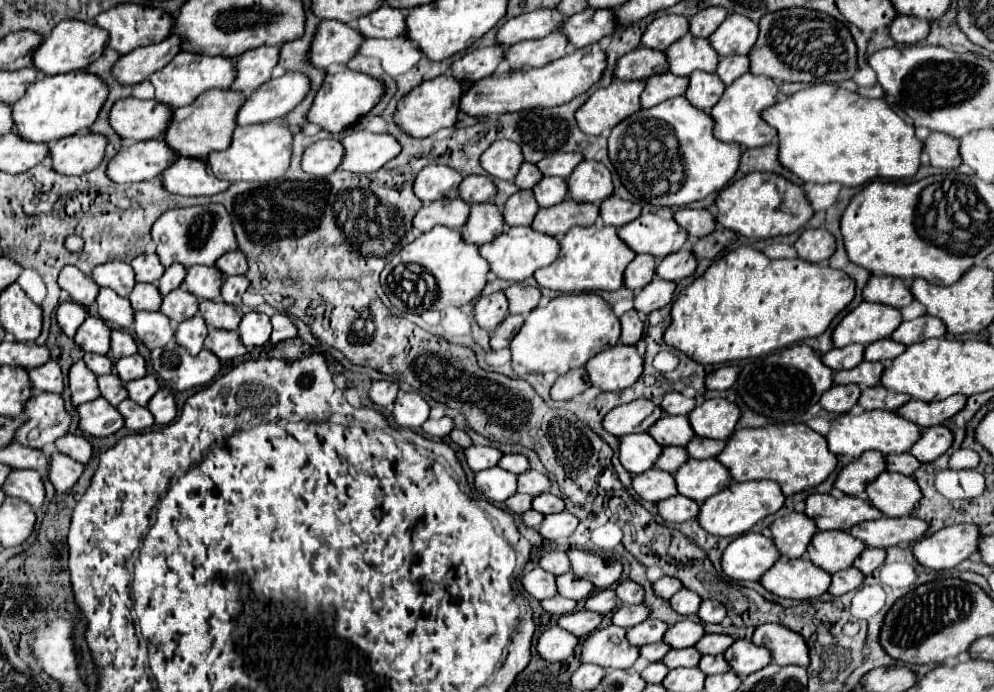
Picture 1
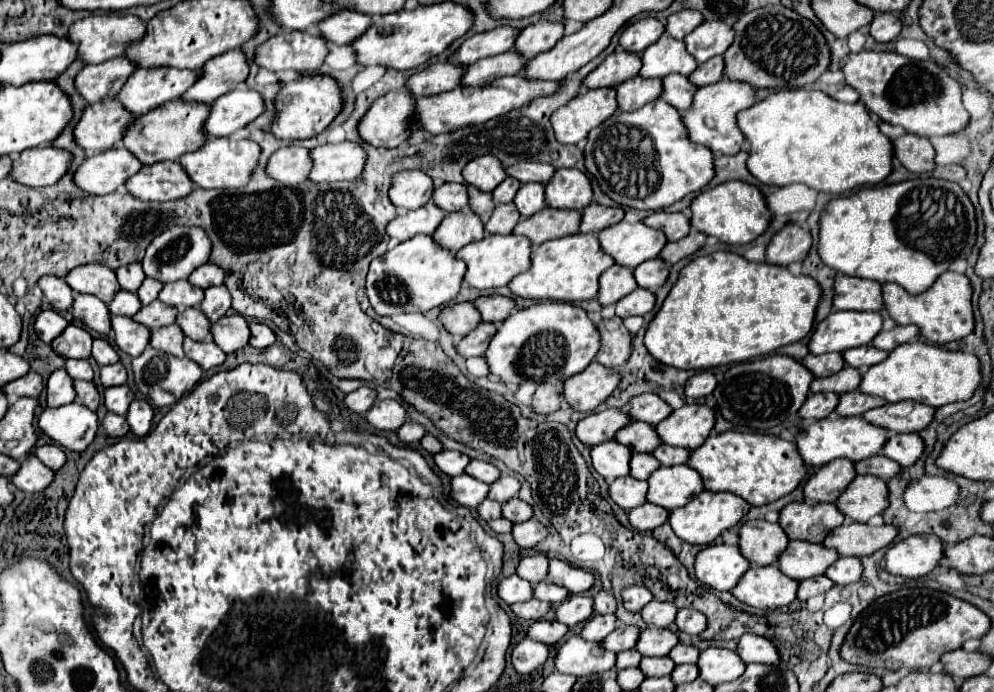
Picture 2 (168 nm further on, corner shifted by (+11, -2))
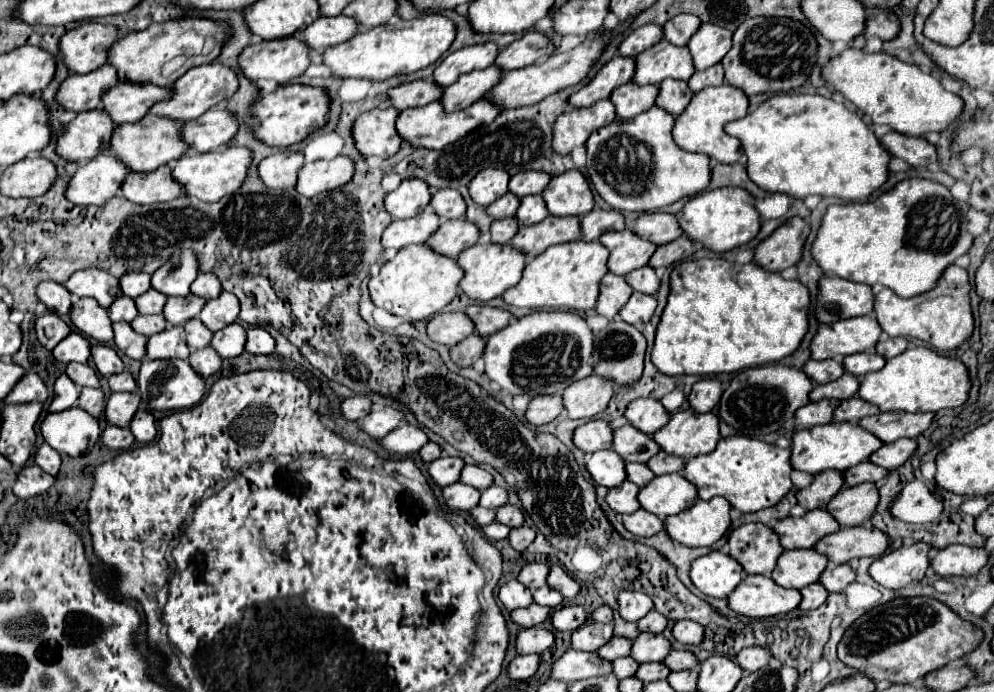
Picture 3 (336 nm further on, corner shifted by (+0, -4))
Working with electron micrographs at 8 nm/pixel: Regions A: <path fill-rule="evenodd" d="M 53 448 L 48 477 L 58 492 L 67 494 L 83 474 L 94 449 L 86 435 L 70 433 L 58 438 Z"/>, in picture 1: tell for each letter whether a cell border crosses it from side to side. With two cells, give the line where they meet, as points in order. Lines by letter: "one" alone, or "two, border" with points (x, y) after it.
A: two, border (54, 449), (65, 453), (73, 459), (77, 459), (84, 465)

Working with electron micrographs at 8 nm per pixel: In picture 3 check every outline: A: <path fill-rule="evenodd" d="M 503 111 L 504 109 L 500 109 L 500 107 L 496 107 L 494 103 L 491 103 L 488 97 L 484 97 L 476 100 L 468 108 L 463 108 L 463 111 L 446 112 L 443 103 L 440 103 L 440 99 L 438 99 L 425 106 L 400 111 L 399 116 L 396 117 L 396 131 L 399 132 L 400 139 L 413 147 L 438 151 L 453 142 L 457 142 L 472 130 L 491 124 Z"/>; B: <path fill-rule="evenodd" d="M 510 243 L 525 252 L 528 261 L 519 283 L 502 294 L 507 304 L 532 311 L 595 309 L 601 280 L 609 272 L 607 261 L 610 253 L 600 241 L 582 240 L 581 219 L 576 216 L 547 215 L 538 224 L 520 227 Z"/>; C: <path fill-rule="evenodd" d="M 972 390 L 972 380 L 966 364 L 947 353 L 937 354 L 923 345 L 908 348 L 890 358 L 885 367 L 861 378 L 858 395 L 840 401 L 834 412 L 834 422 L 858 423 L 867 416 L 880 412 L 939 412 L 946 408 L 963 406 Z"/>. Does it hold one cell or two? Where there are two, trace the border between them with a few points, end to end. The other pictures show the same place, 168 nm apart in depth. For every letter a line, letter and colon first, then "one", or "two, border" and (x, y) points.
A: one
B: two, border (581, 239), (578, 238), (549, 245), (542, 252), (528, 259)
C: two, border (858, 395), (866, 401), (874, 403), (880, 411)

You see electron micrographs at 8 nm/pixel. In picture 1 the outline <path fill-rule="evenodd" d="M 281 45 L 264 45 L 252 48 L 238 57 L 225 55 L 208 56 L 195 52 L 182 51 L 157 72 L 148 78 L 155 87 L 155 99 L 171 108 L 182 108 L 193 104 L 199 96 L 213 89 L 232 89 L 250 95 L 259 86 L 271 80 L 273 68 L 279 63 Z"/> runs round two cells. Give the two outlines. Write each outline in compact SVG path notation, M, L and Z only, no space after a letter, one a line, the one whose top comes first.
M264 45L236 57L237 78L231 89L250 95L271 80L280 52L281 45Z
M182 51L157 72L148 78L155 87L155 99L171 108L182 108L193 104L199 96L213 89L227 90L237 78L236 57L225 55L208 56L195 52Z

